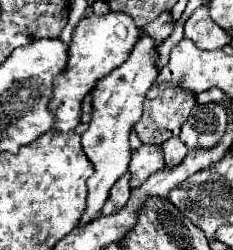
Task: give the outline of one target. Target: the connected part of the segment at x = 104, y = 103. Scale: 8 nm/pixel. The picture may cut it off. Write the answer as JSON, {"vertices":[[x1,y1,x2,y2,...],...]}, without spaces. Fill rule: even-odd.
{"vertices":[[142,35,136,43,136,47,132,49,130,57,126,63,122,63,120,67,116,67,110,75,106,75,104,79,96,81,94,89,92,89,92,121,86,129,86,133,82,135,82,147,86,157,92,161,96,173,88,179,88,197,86,197,86,209,78,221,78,227,84,227,86,223,94,221,108,195,112,185,128,171,128,163,130,163,130,155,132,149,128,145,128,135,134,127,134,123,142,117,142,101,146,91,152,87,154,79,158,77,158,43,150,37,150,35]]}

